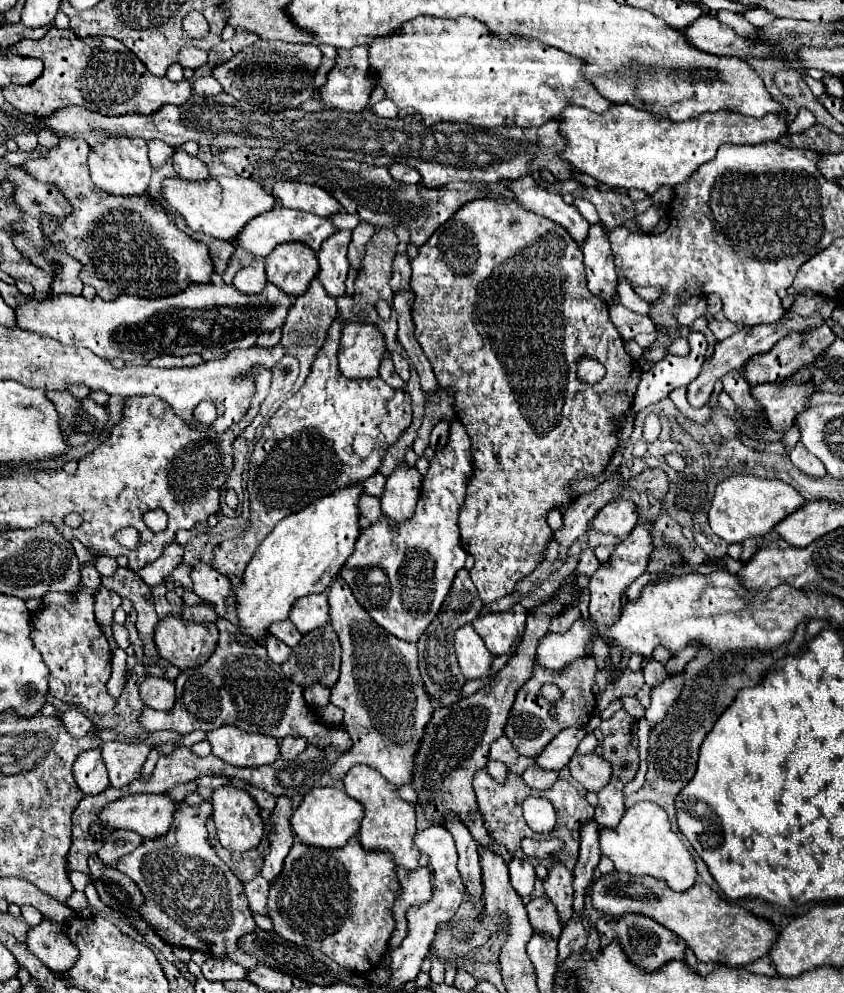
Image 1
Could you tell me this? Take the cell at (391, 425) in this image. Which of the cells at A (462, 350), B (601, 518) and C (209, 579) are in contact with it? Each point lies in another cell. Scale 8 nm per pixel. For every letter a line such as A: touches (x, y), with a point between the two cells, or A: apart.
A: apart
B: apart
C: touches (217, 570)

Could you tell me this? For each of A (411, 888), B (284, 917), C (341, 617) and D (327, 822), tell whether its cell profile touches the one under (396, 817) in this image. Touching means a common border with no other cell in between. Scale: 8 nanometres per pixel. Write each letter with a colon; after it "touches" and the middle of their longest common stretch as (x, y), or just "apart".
A: touches (408, 868)
B: touches (377, 849)
C: touches (371, 767)
D: touches (362, 806)

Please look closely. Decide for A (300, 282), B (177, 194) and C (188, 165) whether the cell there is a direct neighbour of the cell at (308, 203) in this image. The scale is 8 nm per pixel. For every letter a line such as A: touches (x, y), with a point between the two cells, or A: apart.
A: apart
B: touches (275, 195)
C: apart

